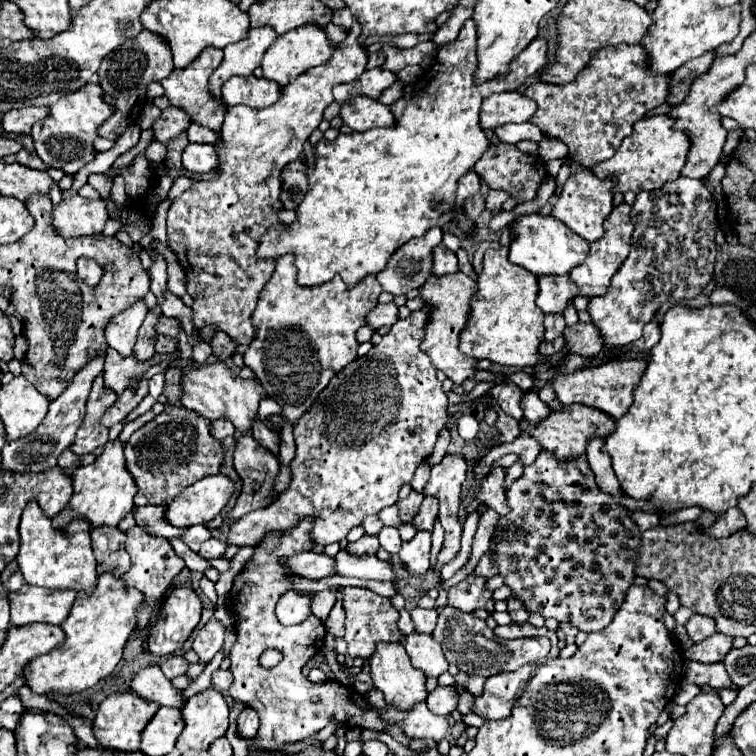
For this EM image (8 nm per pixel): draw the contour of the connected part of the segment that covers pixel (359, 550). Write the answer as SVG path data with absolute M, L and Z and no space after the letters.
M365 534L361 540L357 540L357 542L349 542L347 552L355 555L374 555L375 552L377 552L377 548L379 548L379 540L377 540L377 536L367 536L367 534Z

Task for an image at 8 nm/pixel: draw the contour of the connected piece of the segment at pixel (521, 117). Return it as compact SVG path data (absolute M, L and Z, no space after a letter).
M519 92L491 94L481 104L479 122L483 128L495 128L497 124L507 122L529 122L535 108L533 100Z

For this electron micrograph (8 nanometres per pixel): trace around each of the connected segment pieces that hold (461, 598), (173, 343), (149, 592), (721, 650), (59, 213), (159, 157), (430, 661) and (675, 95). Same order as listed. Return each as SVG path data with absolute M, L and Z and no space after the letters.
M467 576L461 584L449 590L449 604L461 608L461 612L473 612L477 608L485 608L493 612L493 592L485 588L487 578L483 576Z
M159 336L155 344L157 354L173 354L177 350L177 340L171 336Z
M137 526L127 532L125 550L131 556L131 568L121 576L121 580L125 582L125 586L137 588L145 596L143 604L137 608L137 628L135 628L135 632L131 636L131 638L137 638L137 632L141 632L143 628L149 626L149 620L153 616L155 606L163 600L163 594L171 586L171 580L185 568L185 562L173 552L173 548L171 548L171 544L167 540L149 536L145 530L141 530Z
M711 634L709 638L693 644L691 648L683 650L683 660L685 662L703 662L703 664L713 664L713 662L721 662L725 658L725 654L731 650L733 638L725 636L725 634Z
M81 196L63 198L53 206L53 228L63 238L99 234L109 218L105 200L87 200Z
M152 141L146 148L146 157L150 162L161 163L166 159L166 147L158 141Z
M417 632L409 634L405 638L405 650L411 658L411 664L425 672L425 676L433 676L439 678L443 672L447 672L447 660L443 656L441 646L433 640L431 634L421 634L417 636Z
M707 52L705 56L693 58L693 60L685 62L681 68L677 68L671 74L671 80L669 80L669 96L665 98L665 102L667 104L677 104L677 102L685 100L685 96L691 90L693 78L697 78L703 72L707 72L713 60L715 60L715 52Z

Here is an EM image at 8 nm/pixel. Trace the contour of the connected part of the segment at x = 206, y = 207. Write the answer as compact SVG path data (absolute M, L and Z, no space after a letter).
M347 34L347 38L335 48L333 56L325 66L311 68L309 72L289 80L283 88L281 98L267 108L249 108L249 106L229 106L225 110L225 120L219 132L217 146L217 162L219 166L215 180L193 182L179 198L173 200L167 212L167 240L169 248L175 252L177 262L185 272L185 288L193 298L193 328L199 332L205 326L215 326L229 334L237 344L251 344L255 328L251 324L253 308L257 306L257 296L261 288L269 282L275 260L257 260L257 240L265 234L269 226L281 226L277 212L281 210L279 194L281 194L281 170L285 164L299 160L303 154L303 144L309 134L323 120L323 110L333 102L333 86L353 82L357 76L365 72L367 52L359 46L355 34Z

